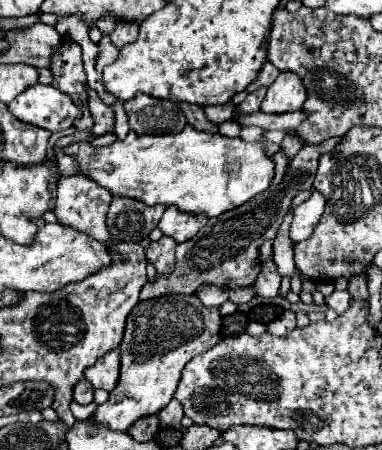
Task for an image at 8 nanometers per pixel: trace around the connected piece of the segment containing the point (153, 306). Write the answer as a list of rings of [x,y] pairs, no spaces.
[[[166,295],[138,303],[128,315],[120,343],[120,381],[116,389],[110,391],[110,399],[98,405],[94,419],[108,423],[110,429],[126,431],[134,421],[156,415],[172,401],[184,365],[220,341],[220,327],[220,307],[206,307],[196,295]]]

